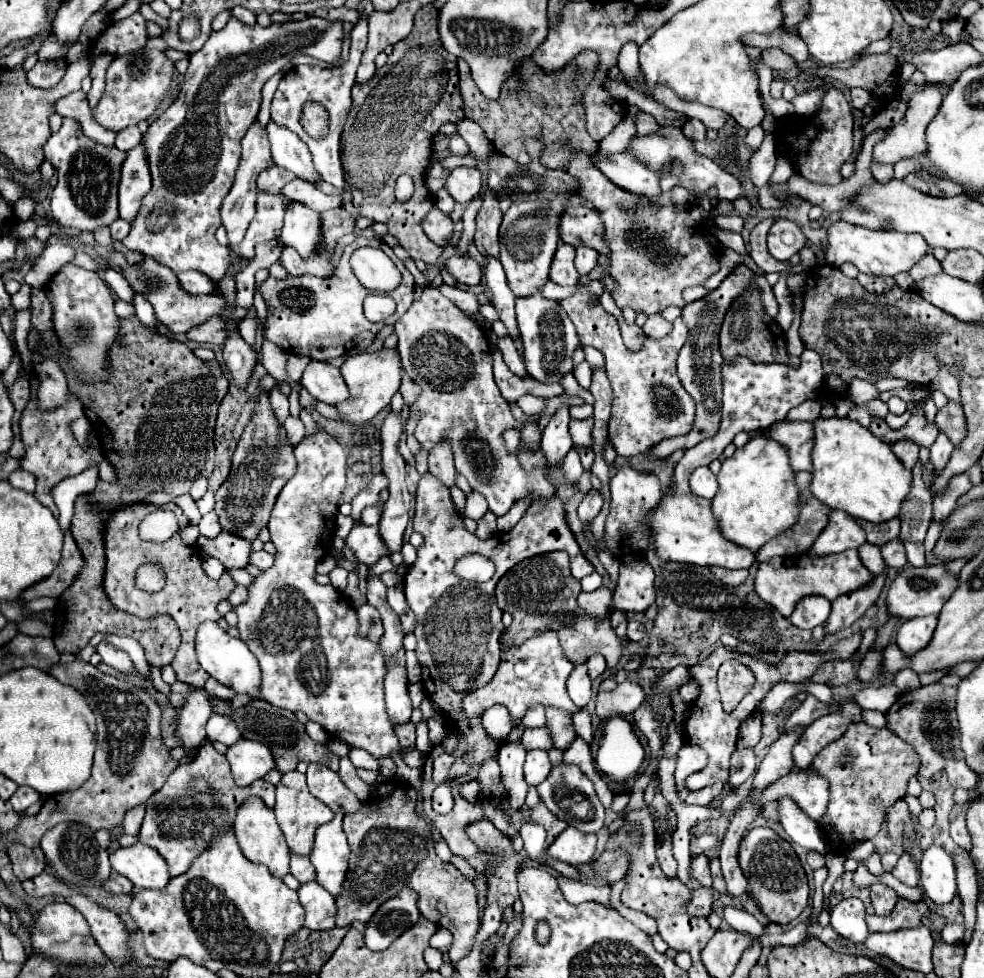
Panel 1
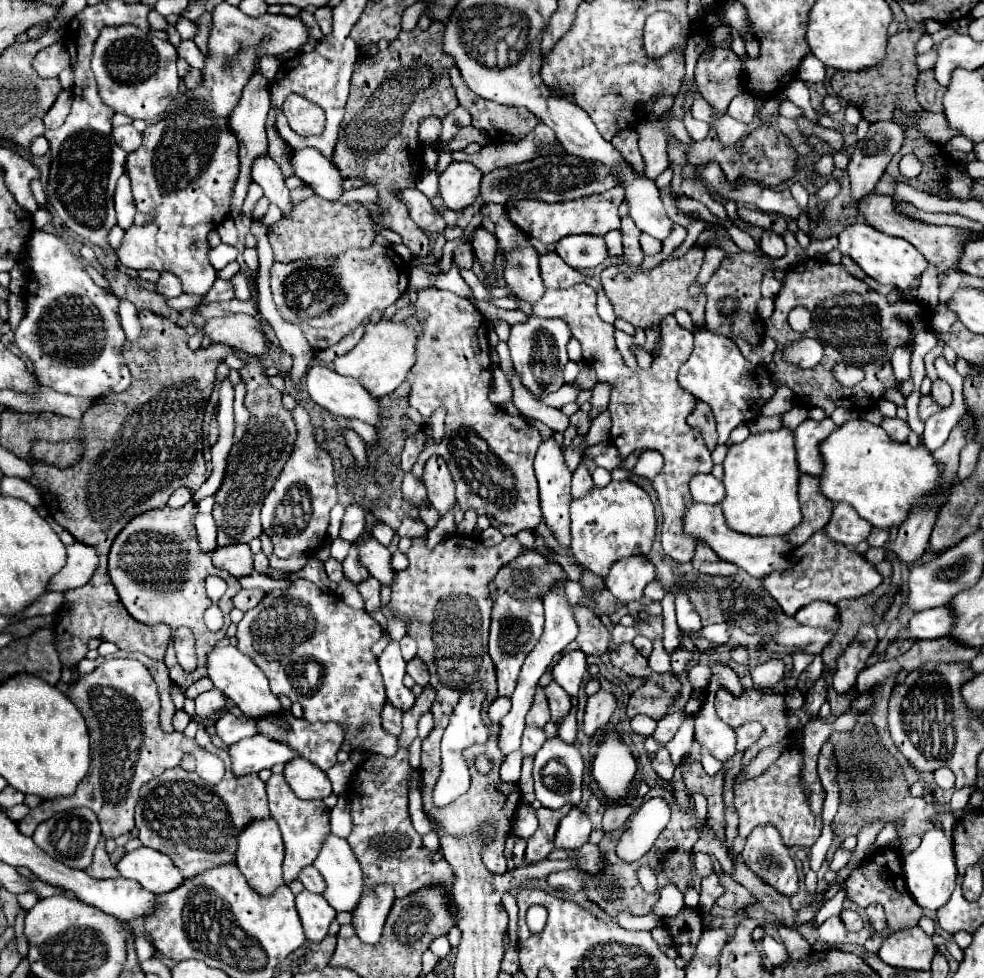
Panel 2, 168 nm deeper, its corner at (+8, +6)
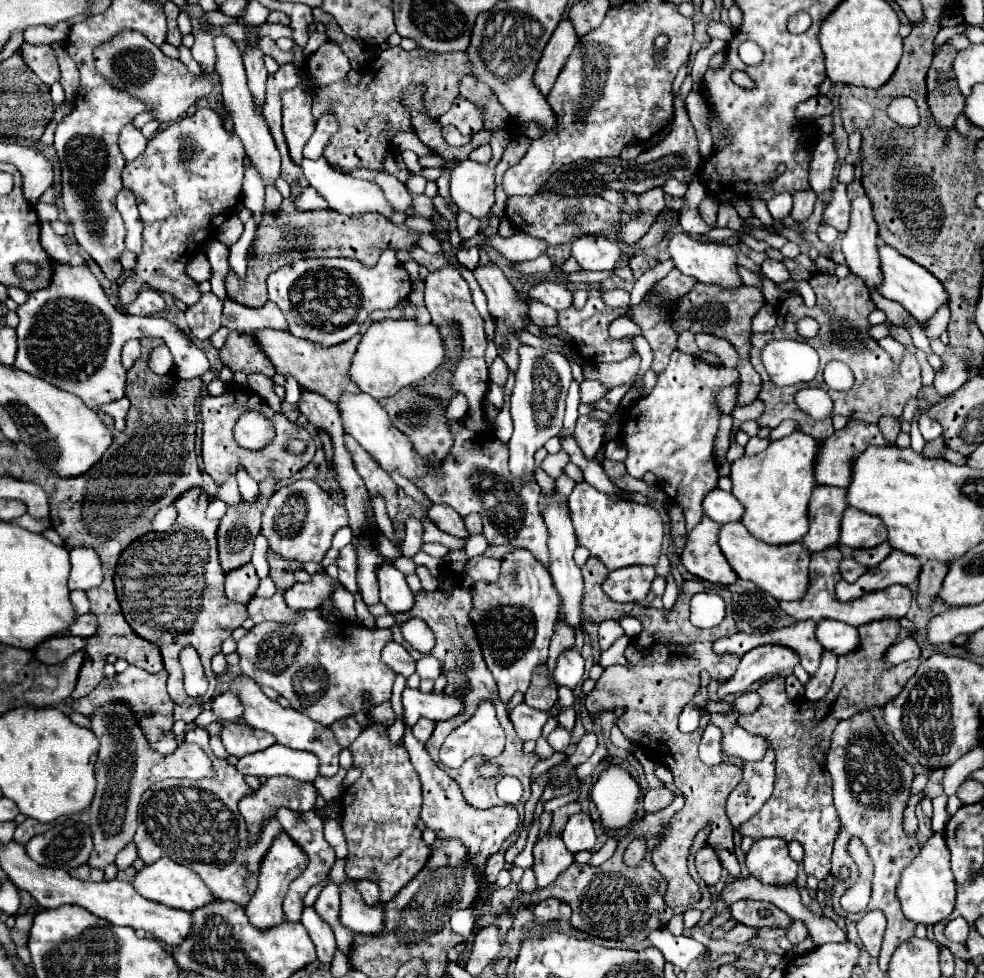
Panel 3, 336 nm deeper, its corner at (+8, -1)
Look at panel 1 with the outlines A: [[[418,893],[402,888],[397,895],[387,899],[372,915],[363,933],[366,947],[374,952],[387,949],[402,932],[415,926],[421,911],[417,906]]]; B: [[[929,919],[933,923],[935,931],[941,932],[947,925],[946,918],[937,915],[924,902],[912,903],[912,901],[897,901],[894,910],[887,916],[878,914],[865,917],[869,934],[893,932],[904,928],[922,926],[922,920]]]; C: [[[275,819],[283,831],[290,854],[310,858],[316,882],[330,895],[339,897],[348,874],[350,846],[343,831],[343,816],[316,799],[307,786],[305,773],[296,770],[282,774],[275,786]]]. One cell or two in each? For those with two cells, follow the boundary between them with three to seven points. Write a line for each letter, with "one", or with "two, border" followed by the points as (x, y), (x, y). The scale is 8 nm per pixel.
A: one
B: one
C: two, border (335, 814), (328, 822), (321, 825), (314, 832), (313, 846), (309, 857)

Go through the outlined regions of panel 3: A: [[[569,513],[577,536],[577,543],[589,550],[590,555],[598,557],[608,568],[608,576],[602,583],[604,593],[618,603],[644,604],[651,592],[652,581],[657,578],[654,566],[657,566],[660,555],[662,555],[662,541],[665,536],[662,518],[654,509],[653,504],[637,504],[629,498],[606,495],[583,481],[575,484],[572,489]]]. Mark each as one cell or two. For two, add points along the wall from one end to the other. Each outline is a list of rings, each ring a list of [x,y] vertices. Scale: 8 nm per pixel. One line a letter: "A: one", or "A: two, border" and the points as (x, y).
A: two, border (653, 567), (644, 564), (632, 564), (609, 571)

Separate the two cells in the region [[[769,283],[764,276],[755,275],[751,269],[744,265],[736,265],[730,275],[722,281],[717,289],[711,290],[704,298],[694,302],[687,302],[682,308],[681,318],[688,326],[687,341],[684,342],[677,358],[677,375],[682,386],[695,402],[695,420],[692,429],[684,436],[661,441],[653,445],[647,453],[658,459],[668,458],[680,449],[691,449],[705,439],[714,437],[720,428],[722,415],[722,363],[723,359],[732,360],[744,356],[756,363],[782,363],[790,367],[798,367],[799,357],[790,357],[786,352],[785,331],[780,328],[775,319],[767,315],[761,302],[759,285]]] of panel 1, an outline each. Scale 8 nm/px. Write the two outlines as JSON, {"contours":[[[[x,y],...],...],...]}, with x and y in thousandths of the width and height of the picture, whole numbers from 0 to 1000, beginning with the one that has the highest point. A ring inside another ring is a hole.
{"contours":[[[[748,271],[742,281],[734,287],[729,296],[723,297],[715,305],[705,309],[698,309],[693,315],[692,325],[699,333],[698,349],[695,350],[688,366],[688,383],[693,395],[706,411],[706,429],[703,439],[695,446],[672,451],[664,455],[658,463],[669,469],[679,468],[691,459],[702,459],[716,449],[726,447],[732,438],[734,424],[734,371],[735,365],[731,357],[731,342],[733,332],[742,311],[748,303],[761,292],[762,288],[769,291],[782,289],[776,282],[767,281],[763,275],[756,271]]],[[[762,288],[754,301],[742,311],[733,332],[731,342],[731,357],[735,367],[744,368],[756,364],[768,371],[795,371],[803,375],[811,375],[812,365],[803,365],[799,360],[798,338],[793,335],[788,326],[779,322],[773,309],[772,293]]]]}

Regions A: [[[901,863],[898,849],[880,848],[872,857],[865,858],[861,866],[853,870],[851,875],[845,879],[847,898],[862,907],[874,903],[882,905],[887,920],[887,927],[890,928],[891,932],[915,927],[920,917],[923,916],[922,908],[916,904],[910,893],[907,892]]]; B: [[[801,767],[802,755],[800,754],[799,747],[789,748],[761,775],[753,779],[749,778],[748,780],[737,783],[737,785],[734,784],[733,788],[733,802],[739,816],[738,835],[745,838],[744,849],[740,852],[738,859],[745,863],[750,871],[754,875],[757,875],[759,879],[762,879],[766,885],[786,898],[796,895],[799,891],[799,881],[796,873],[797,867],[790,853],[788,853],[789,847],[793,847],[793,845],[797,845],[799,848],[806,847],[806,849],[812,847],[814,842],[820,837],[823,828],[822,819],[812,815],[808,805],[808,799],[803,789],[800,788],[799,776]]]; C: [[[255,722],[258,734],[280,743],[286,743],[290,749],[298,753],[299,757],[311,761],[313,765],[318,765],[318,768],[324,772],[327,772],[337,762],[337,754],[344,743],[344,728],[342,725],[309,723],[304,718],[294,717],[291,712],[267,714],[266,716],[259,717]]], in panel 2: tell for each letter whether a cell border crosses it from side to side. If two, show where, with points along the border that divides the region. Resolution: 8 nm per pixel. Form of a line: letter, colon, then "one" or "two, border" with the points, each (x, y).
A: one
B: two, border (745, 838), (758, 825), (770, 824), (779, 833), (781, 840), (788, 848)
C: one

